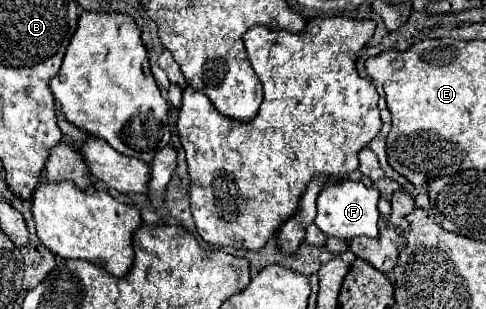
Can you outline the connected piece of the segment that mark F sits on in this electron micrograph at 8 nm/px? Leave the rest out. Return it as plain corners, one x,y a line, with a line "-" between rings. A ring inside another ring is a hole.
342,179
338,183
330,183
322,189
318,195
318,215
316,215
316,227
324,231
330,237
340,237
340,239
354,239
354,237
378,237
378,201
380,193
378,189
366,187
362,181
352,181
352,179

